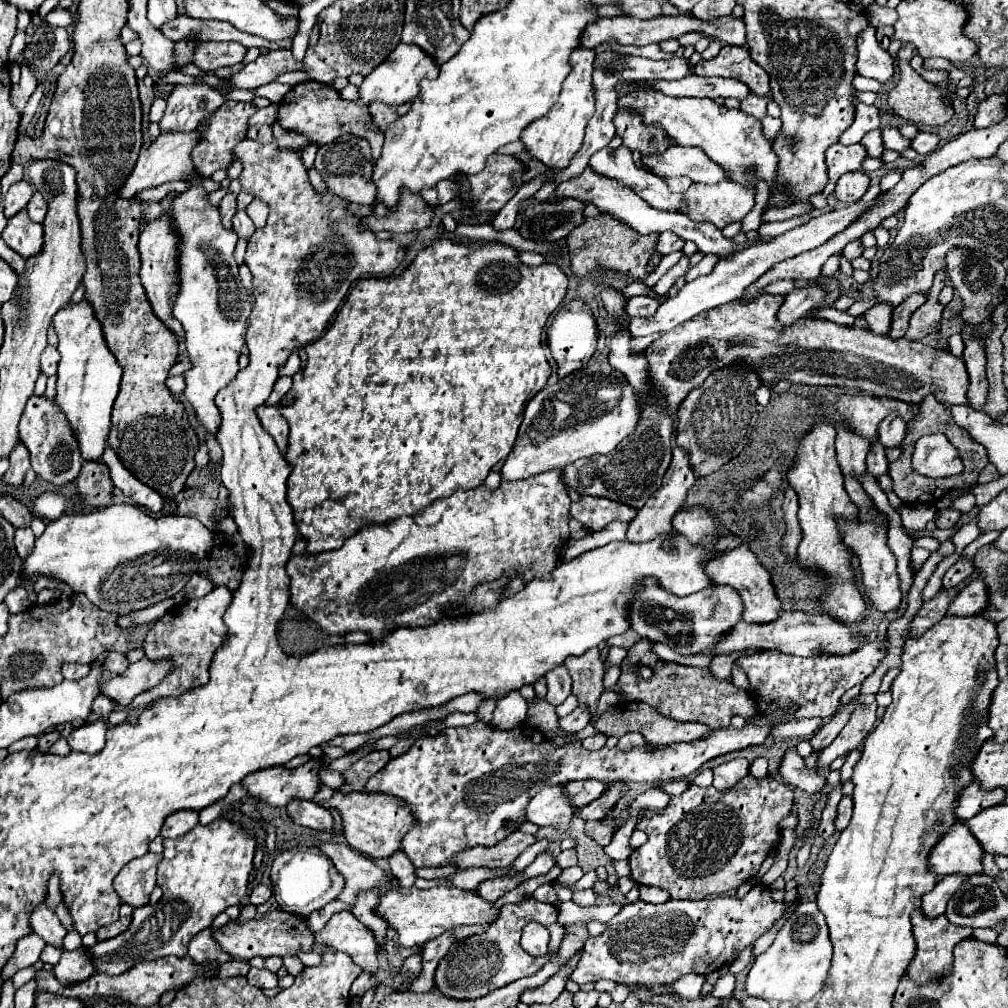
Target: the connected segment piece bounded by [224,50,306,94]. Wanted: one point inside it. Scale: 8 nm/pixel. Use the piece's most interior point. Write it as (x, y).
(266, 69)

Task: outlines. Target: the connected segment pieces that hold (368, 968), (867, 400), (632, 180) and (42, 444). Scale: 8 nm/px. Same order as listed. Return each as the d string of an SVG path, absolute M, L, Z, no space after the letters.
M350 910L336 912L316 934L316 944L332 946L350 954L350 958L370 976L378 972L378 944L374 940L374 932Z
M840 396L838 412L852 430L874 442L878 436L878 424L888 416L888 412L900 412L900 416L908 422L918 414L919 405L870 396Z
M620 146L616 150L604 148L596 152L592 156L590 168L606 178L618 180L624 186L632 188L644 202L648 202L656 210L668 212L688 210L688 206L682 200L682 194L670 192L662 178L656 178L654 174L648 174L648 170L636 166L632 160L632 152L626 146Z
M30 396L22 418L20 418L20 442L26 444L28 452L30 452L30 462L34 472L54 484L54 486L64 486L68 482L74 482L80 474L82 468L82 458L80 458L80 450L76 446L76 438L72 434L72 428L68 426L68 420L64 418L64 414L60 414L60 410L56 410L56 404L44 396Z

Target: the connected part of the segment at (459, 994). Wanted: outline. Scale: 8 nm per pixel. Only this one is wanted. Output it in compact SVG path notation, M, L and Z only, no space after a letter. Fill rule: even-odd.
M530 896L530 898L524 898L520 904L506 904L500 910L498 920L492 922L488 926L488 930L468 936L466 940L454 942L450 946L448 954L440 960L440 964L436 968L436 978L434 978L436 990L446 998L472 1000L472 998L486 996L488 992L502 988L514 980L536 974L548 962L548 956L536 958L522 950L520 932L528 922L538 922L548 928L550 938L552 938L548 944L548 950L550 950L550 954L556 954L556 950L562 942L562 936L564 936L564 926L558 924L558 908L552 904L538 902L534 896Z

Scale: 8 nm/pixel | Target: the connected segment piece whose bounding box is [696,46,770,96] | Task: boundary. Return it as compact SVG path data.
M724 46L716 58L702 60L700 64L696 64L696 74L736 78L744 82L750 90L758 90L758 96L770 94L768 74L750 58L748 48Z

